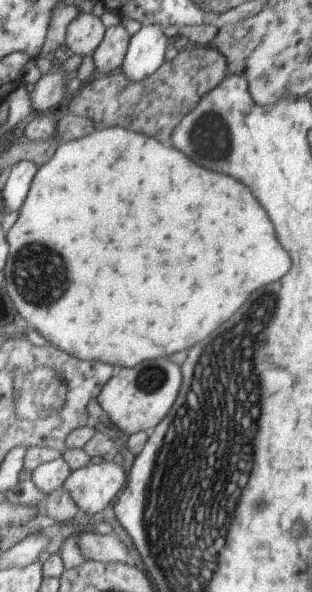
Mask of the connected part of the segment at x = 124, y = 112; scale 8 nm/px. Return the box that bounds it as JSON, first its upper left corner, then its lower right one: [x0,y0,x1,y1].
[65,46,228,146]

